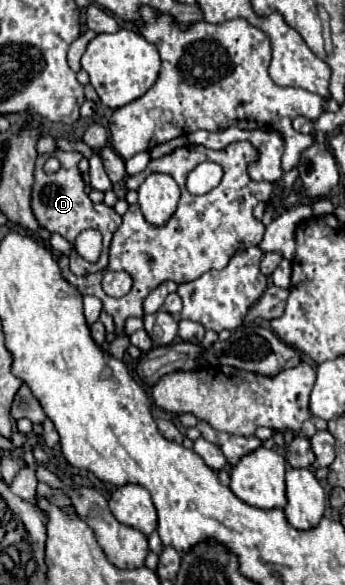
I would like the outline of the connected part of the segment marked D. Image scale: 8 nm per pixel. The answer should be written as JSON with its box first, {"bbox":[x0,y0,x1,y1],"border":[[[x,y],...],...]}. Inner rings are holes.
{"bbox":[31,149,121,275],"border":[[[55,149],[53,153],[49,155],[39,155],[37,157],[37,165],[35,165],[35,185],[33,185],[33,193],[31,193],[31,209],[33,209],[33,215],[37,219],[37,223],[41,227],[45,227],[47,231],[51,233],[59,233],[63,235],[71,245],[75,243],[77,235],[85,229],[97,229],[101,235],[103,235],[103,251],[101,251],[101,257],[97,263],[89,263],[85,261],[75,249],[71,251],[69,255],[69,267],[75,275],[85,275],[85,273],[97,273],[101,271],[105,265],[107,265],[107,251],[109,251],[109,245],[111,245],[111,237],[113,233],[117,231],[117,227],[121,225],[121,215],[115,213],[113,207],[107,207],[105,203],[93,203],[89,199],[89,195],[85,193],[85,183],[83,183],[83,177],[81,177],[81,171],[77,167],[79,159],[83,155],[77,153],[77,151],[61,151],[61,149]],[[47,157],[57,157],[59,163],[61,163],[61,169],[53,175],[47,175],[43,171],[43,163]]]}

